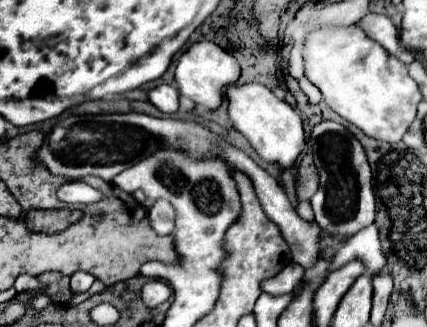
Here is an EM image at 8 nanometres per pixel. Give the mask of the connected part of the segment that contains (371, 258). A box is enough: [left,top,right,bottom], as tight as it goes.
[329,225,385,275]

